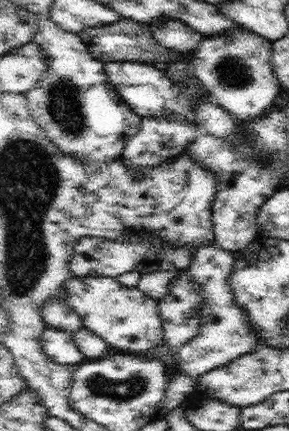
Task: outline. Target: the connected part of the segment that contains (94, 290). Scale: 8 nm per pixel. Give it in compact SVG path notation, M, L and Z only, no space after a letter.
M74 277L65 285L68 304L115 351L146 357L156 356L164 345L165 327L160 302L140 287L122 285L116 277Z

